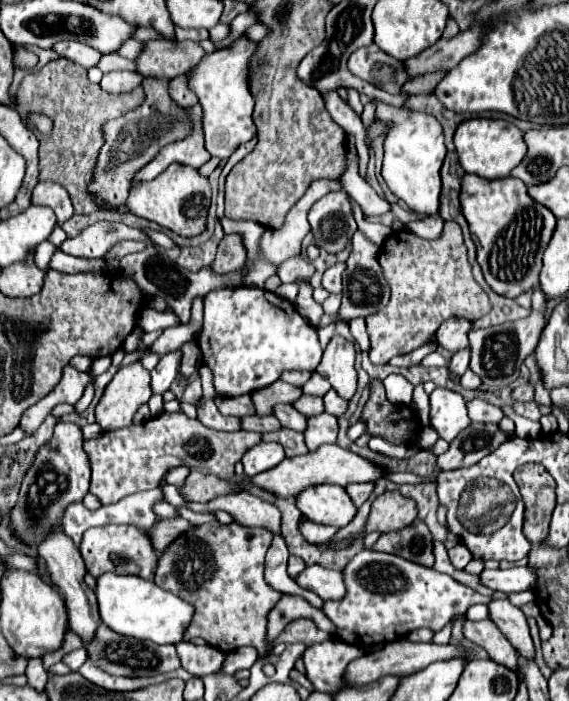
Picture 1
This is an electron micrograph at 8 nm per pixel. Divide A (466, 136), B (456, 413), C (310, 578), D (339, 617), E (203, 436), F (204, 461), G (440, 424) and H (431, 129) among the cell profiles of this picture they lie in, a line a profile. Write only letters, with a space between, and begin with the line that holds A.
A
B G
C
D
E F
H

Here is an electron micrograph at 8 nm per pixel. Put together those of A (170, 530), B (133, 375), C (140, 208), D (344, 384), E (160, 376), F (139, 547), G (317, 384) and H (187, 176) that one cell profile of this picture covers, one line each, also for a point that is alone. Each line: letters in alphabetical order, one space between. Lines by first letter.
A
B
C H
D
E
F
G

